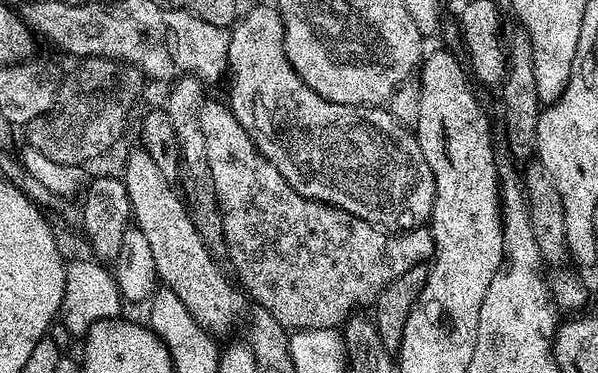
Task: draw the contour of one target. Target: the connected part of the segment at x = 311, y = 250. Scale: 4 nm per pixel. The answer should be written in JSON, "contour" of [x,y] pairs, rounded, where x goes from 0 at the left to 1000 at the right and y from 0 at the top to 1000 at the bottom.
{"contour":[[[355,268],[343,271],[341,282],[336,284],[331,298],[338,365],[344,370],[344,386],[348,389],[348,464],[355,483],[355,509],[361,520],[361,547],[368,555],[368,609],[375,625],[375,670],[378,673],[378,684],[381,681],[383,697],[388,700],[388,724],[395,732],[396,745],[393,745],[393,753],[396,759],[400,759],[398,753],[403,756],[400,764],[405,769],[406,786],[413,791],[413,796],[416,788],[416,794],[428,807],[426,818],[433,823],[433,828],[452,836],[452,847],[458,847],[458,858],[465,858],[488,890],[513,882],[554,885],[567,877],[570,866],[577,861],[577,853],[587,845],[597,826],[609,826],[602,820],[620,823],[624,812],[627,812],[629,796],[634,794],[661,745],[672,740],[672,729],[714,705],[717,694],[721,694],[729,668],[729,657],[722,641],[721,614],[697,611],[656,625],[634,606],[622,606],[612,590],[605,590],[572,558],[550,552],[547,542],[533,542],[532,536],[513,531],[498,515],[492,515],[492,504],[485,504],[485,493],[478,493],[472,461],[465,461],[465,450],[453,445],[431,408],[431,397],[423,386],[418,375],[418,365],[405,343],[405,332],[398,332],[388,287],[376,279],[373,271],[368,273],[355,273]]]}

